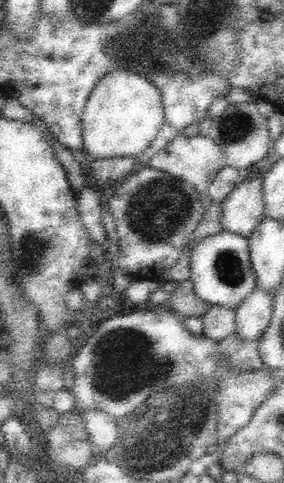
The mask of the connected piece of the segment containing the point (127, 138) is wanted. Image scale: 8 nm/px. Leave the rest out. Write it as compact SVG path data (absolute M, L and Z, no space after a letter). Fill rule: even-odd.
M129 70L109 74L95 86L82 114L83 152L96 159L139 156L165 124L161 93L153 83Z

